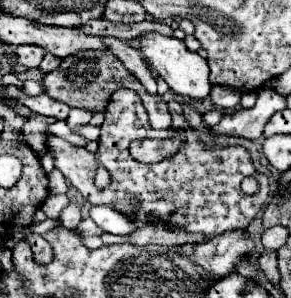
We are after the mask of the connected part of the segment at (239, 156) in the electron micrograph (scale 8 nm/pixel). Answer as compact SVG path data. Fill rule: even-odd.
M120 88L110 96L106 120L102 124L100 148L96 154L84 152L82 148L76 148L74 144L46 130L46 146L54 158L54 168L58 168L92 206L108 204L126 216L136 220L142 218L144 224L150 222L150 226L180 228L184 232L198 232L206 236L220 236L226 230L248 228L258 210L262 210L262 206L268 202L268 178L254 170L250 154L244 148L210 150L198 142L198 136L188 128L178 102L170 102L168 110L174 118L178 118L174 126L184 128L188 136L186 144L168 160L158 164L140 164L132 160L128 146L134 140L148 138L148 114L138 94ZM98 160L110 172L110 184L106 188L98 188L94 184ZM246 176L258 180L260 190L254 196L248 196L240 190L240 182Z

